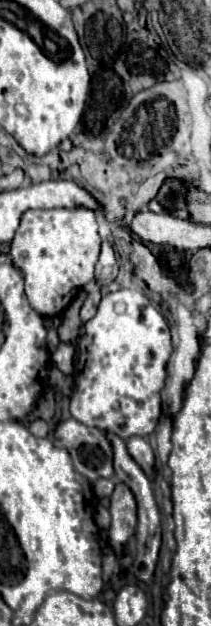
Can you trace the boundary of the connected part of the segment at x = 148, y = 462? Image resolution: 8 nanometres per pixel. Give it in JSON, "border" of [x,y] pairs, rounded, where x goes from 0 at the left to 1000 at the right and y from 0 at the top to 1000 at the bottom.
{"border":[[[616,698],[597,704],[597,714],[607,714],[607,724],[626,727],[626,733],[682,749],[682,756],[720,759],[720,749],[730,749],[730,720],[711,714],[711,708],[673,698]]]}

